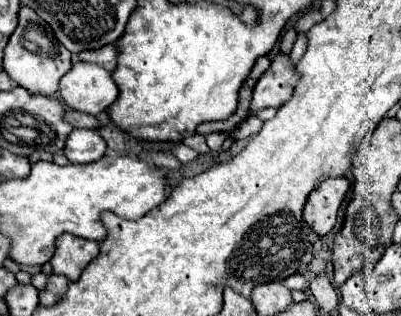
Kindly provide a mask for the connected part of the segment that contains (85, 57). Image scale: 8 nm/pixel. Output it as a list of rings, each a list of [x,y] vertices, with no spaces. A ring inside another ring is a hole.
[[[105,45],[101,49],[93,49],[93,51],[81,51],[75,55],[77,61],[85,61],[85,63],[95,63],[99,67],[105,67],[109,73],[115,69],[117,65],[117,47],[115,45]]]

